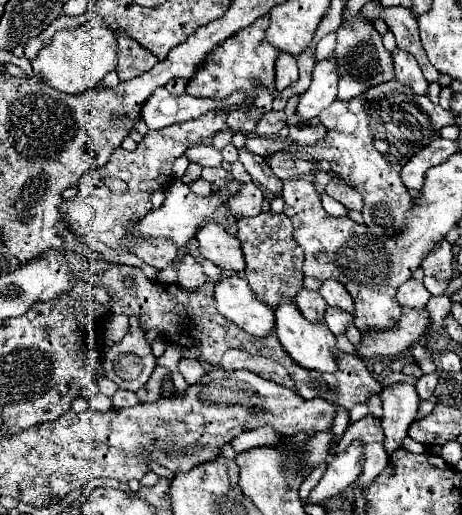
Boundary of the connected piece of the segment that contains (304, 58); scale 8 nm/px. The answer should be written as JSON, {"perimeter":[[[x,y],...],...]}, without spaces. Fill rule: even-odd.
{"perimeter":[[[309,47],[297,57],[297,66],[299,68],[299,78],[288,88],[281,92],[279,98],[274,100],[274,110],[285,110],[286,102],[295,94],[304,93],[310,86],[312,72],[316,64],[315,48]]]}

